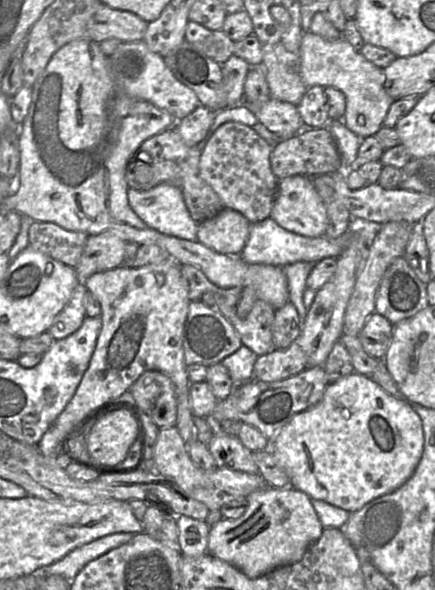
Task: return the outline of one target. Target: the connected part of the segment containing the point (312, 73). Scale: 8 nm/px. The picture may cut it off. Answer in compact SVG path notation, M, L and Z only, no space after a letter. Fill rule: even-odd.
M305 31L300 45L300 71L307 87L334 87L345 94L344 124L360 138L378 133L391 105L396 101L384 88L384 69L368 61L343 37L328 41L311 31Z

